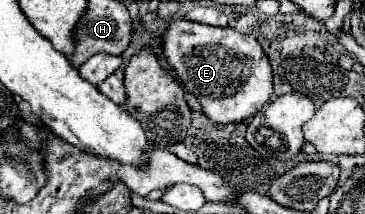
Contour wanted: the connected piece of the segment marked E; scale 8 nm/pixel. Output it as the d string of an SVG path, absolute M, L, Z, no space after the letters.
M179 17L169 23L163 37L163 55L175 71L179 85L197 97L203 113L213 123L227 125L247 121L269 101L273 93L271 65L253 35Z

